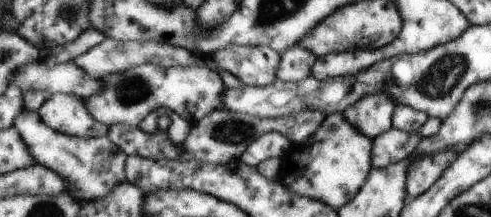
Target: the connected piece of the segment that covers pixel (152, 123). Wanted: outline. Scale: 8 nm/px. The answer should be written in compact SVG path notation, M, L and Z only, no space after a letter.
M159 107L155 112L152 112L147 119L144 119L140 127L149 134L155 134L159 130L168 131L175 144L187 142L193 130L192 124L187 118L167 107Z

